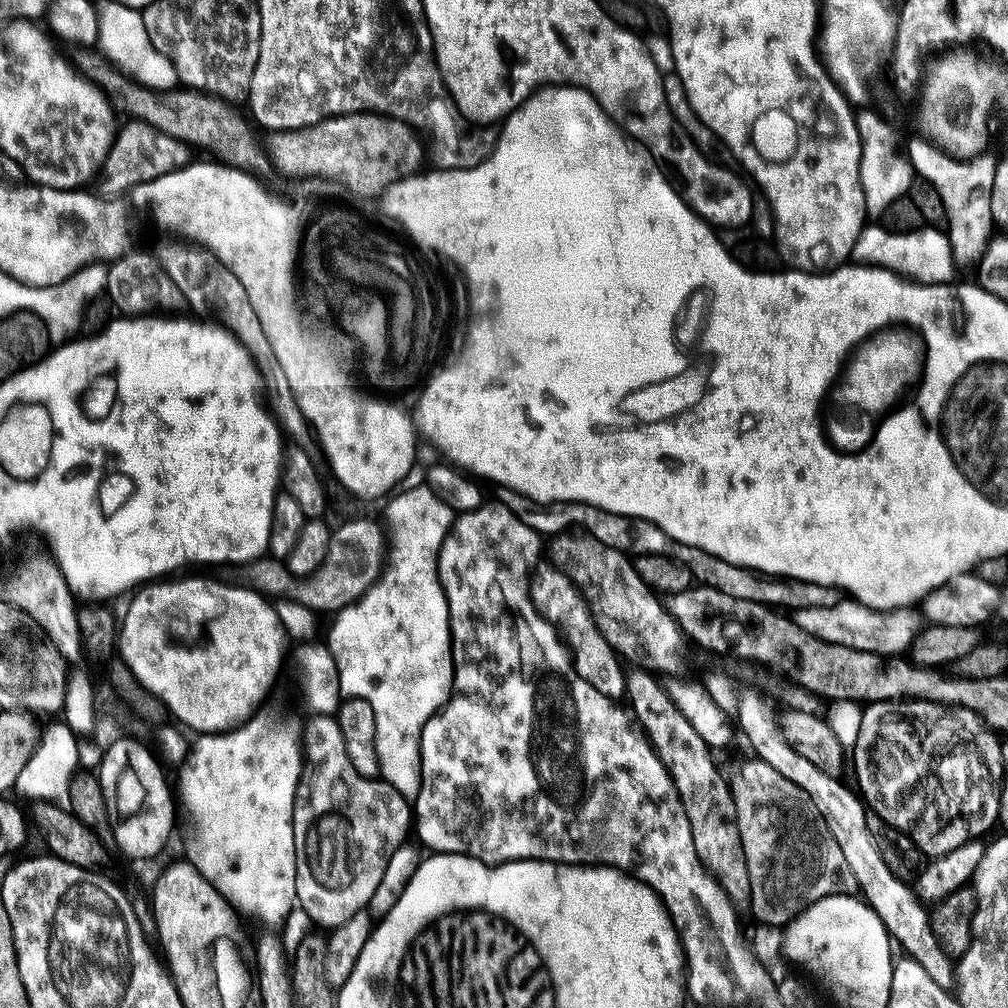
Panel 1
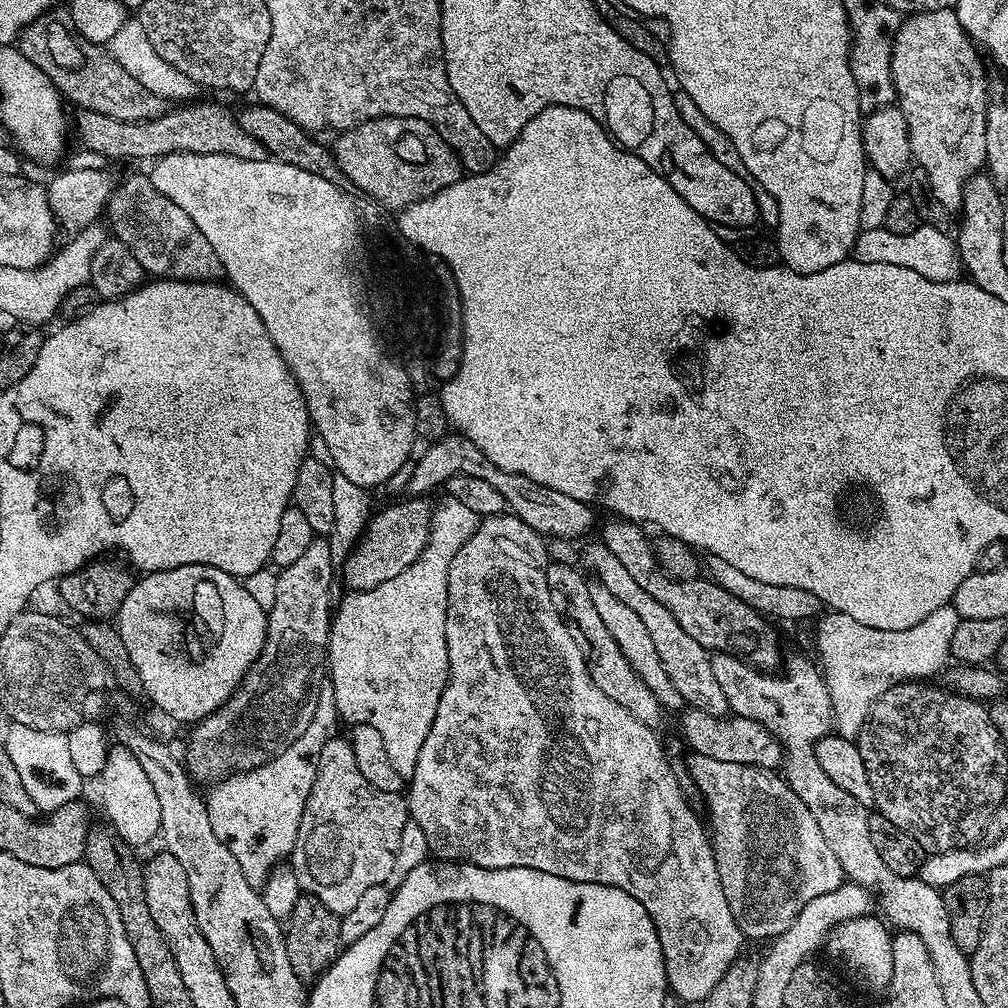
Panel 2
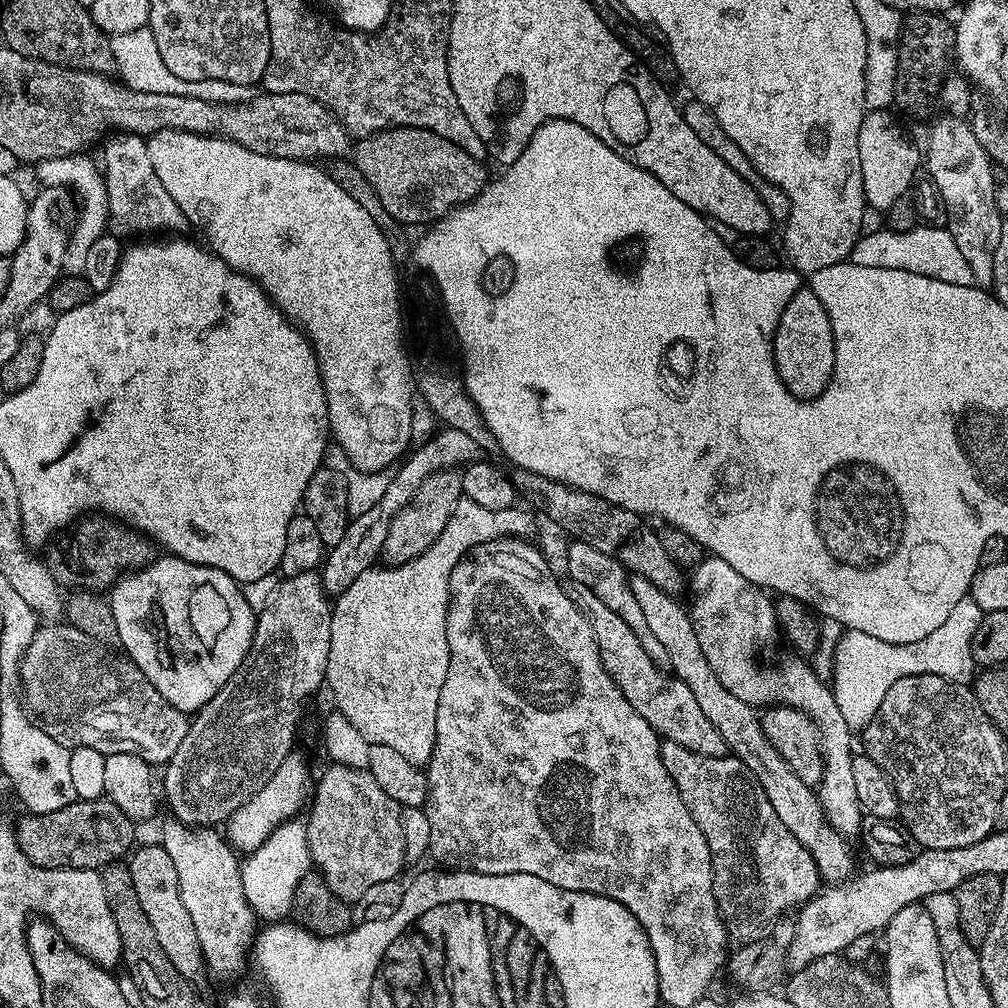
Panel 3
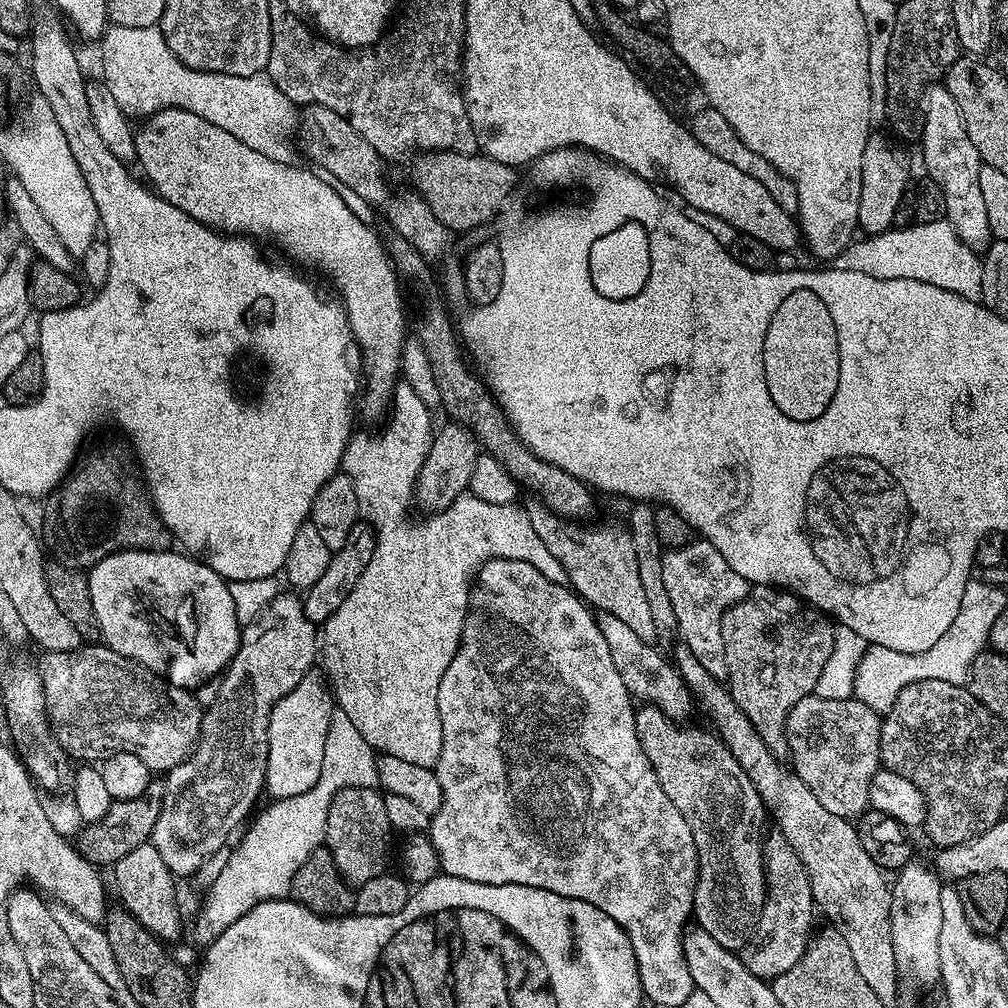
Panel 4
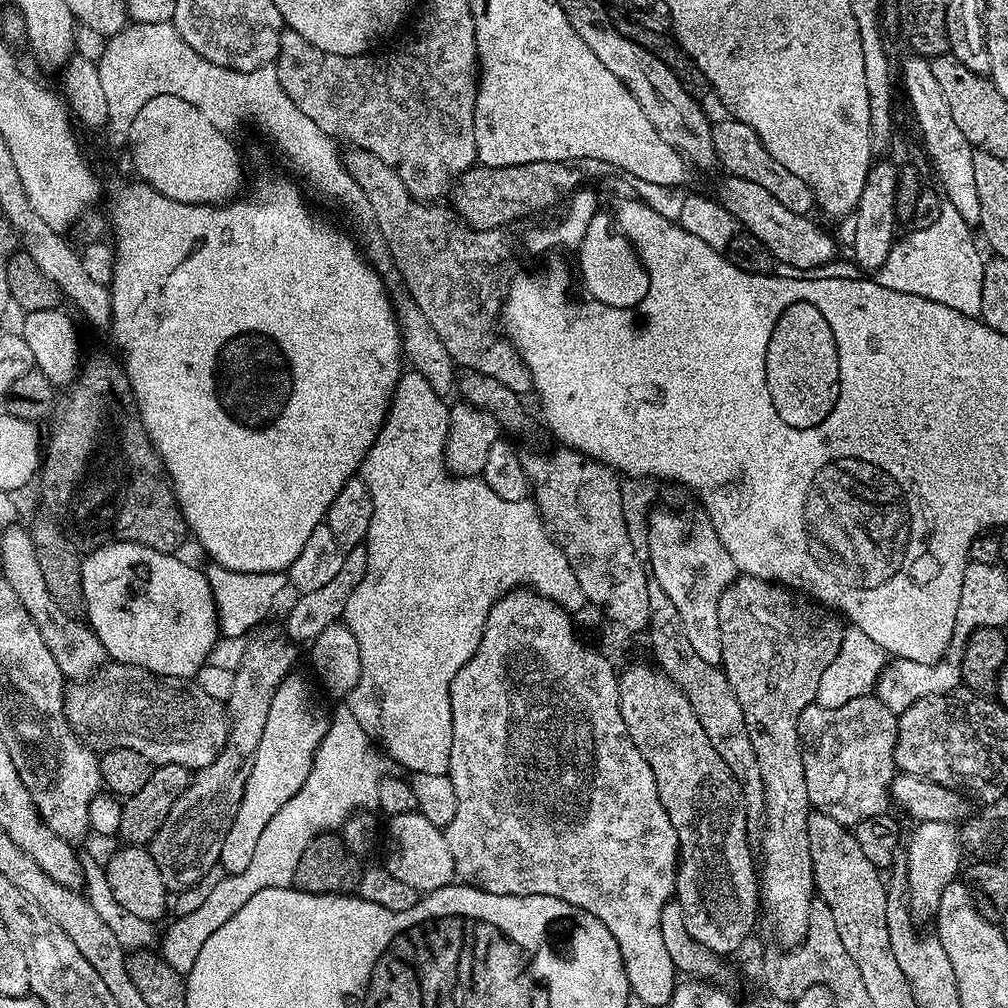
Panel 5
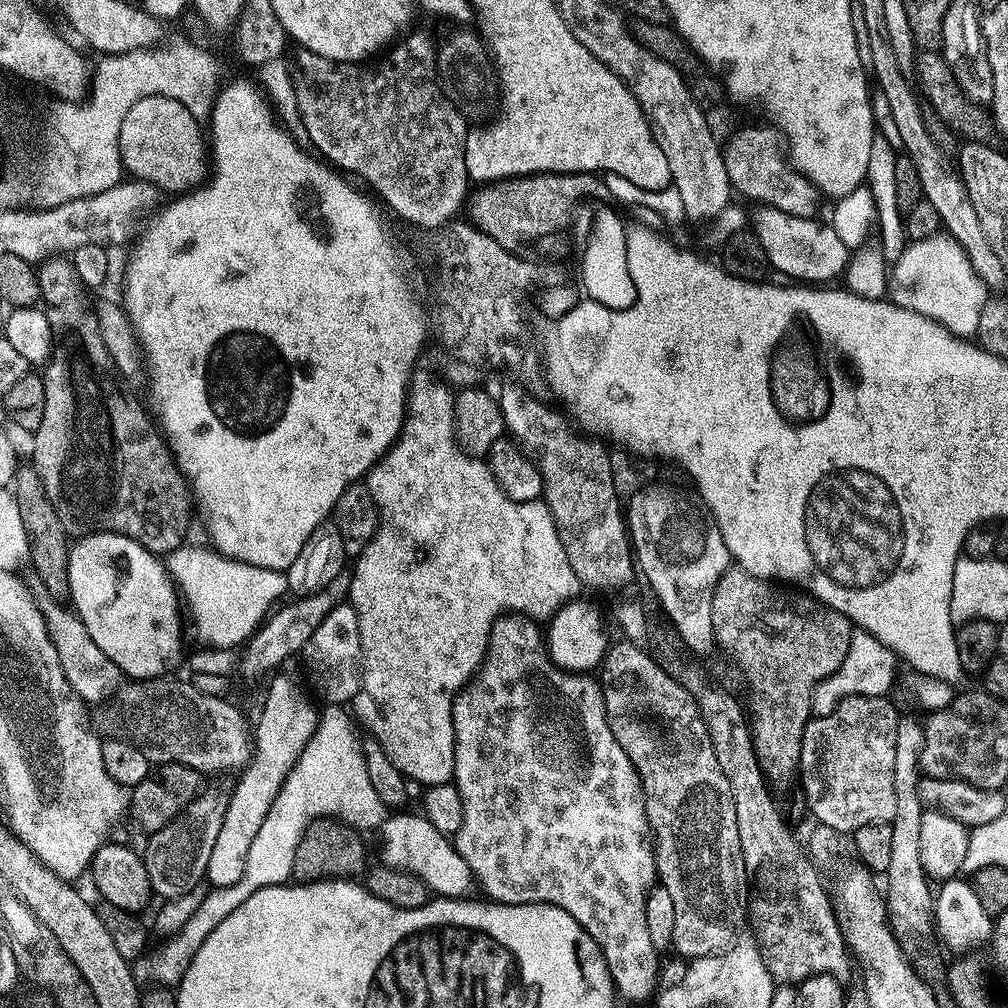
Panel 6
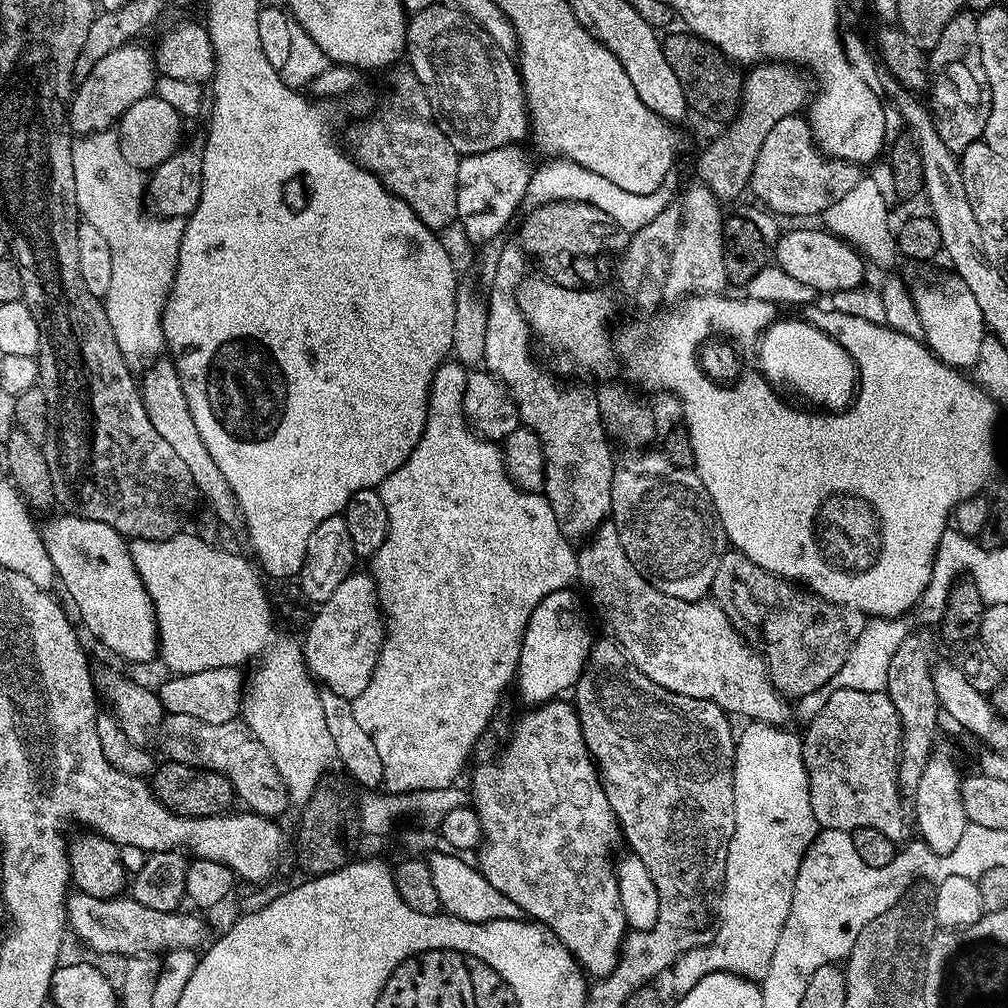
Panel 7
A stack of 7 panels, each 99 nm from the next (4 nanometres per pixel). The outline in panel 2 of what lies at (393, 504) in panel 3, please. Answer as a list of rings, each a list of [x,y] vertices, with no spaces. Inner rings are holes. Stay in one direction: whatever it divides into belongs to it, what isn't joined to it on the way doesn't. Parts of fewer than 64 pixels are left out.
[[[447,434],[437,441],[433,441],[429,448],[415,464],[408,480],[411,495],[424,496],[436,486],[445,485],[450,478],[464,476],[485,479],[502,494],[507,511],[517,516],[526,526],[533,528],[545,538],[557,536],[560,540],[576,540],[584,536],[596,524],[596,516],[591,507],[580,500],[570,498],[570,494],[561,494],[558,490],[550,490],[538,482],[525,476],[515,476],[500,466],[494,466],[482,450],[478,450],[469,439],[459,434]]]

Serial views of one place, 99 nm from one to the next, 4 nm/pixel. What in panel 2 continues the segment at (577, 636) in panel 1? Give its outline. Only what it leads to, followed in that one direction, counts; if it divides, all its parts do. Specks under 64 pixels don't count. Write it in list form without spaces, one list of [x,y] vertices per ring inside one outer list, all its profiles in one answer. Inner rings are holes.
[[[552,562],[546,568],[546,578],[548,587],[559,597],[562,604],[562,599],[564,599],[563,607],[566,609],[567,619],[574,625],[575,631],[579,633],[586,645],[588,672],[592,676],[594,686],[598,686],[598,690],[602,690],[602,694],[606,694],[606,698],[618,702],[618,706],[622,706],[622,710],[630,710],[630,714],[634,718],[638,718],[638,722],[656,726],[662,715],[658,698],[652,693],[650,686],[646,686],[646,682],[642,682],[642,678],[638,678],[638,674],[634,674],[626,654],[622,654],[622,650],[618,650],[618,642],[614,642],[610,630],[606,630],[606,625],[602,623],[602,617],[598,615],[598,609],[594,607],[594,598],[590,598],[589,581],[584,581],[585,573],[579,567],[577,568],[571,568],[568,564]]]

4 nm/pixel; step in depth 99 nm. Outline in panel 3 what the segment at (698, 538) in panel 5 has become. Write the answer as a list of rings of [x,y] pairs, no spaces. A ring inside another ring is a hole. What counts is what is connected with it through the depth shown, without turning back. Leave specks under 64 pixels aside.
[[[708,554],[704,559],[691,569],[690,592],[696,597],[690,603],[690,617],[694,634],[698,634],[698,646],[702,646],[702,654],[706,654],[706,662],[710,662],[710,670],[734,694],[734,698],[742,698],[742,702],[753,706],[783,706],[785,708],[796,708],[810,717],[816,723],[816,731],[820,738],[820,747],[824,757],[824,776],[818,785],[820,805],[834,830],[845,838],[860,836],[860,825],[862,823],[862,809],[858,802],[858,790],[854,790],[854,772],[852,770],[853,749],[848,747],[852,744],[853,729],[848,727],[846,718],[842,718],[842,710],[838,710],[838,702],[834,702],[834,694],[831,687],[821,679],[811,663],[799,655],[791,654],[781,662],[777,668],[759,668],[752,652],[764,648],[768,640],[778,636],[778,621],[776,619],[776,607],[771,595],[765,589],[752,584],[730,562],[722,562],[722,558]]]

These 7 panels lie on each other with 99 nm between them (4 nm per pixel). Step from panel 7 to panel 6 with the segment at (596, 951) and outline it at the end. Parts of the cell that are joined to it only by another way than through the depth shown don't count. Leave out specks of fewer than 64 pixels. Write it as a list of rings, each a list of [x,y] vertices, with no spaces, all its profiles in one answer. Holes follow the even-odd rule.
[[[506,614],[497,620],[492,627],[487,657],[478,674],[478,681],[480,680],[485,692],[461,691],[452,704],[456,739],[452,775],[457,790],[462,794],[464,807],[464,828],[456,832],[454,843],[458,854],[466,858],[466,866],[470,866],[475,879],[492,895],[489,897],[493,901],[505,904],[553,904],[566,910],[566,914],[570,914],[570,918],[581,924],[590,938],[594,938],[594,942],[598,942],[598,946],[604,951],[606,966],[617,993],[623,999],[625,996],[628,1000],[644,1000],[648,995],[651,997],[657,987],[656,960],[652,957],[654,949],[650,942],[650,930],[646,930],[646,898],[649,886],[657,879],[657,874],[654,840],[650,835],[644,810],[644,790],[640,786],[640,776],[610,730],[599,683],[591,675],[565,672],[564,669],[557,668],[548,659],[546,640],[541,629],[539,632],[536,628],[539,628],[537,621],[519,614]]]

